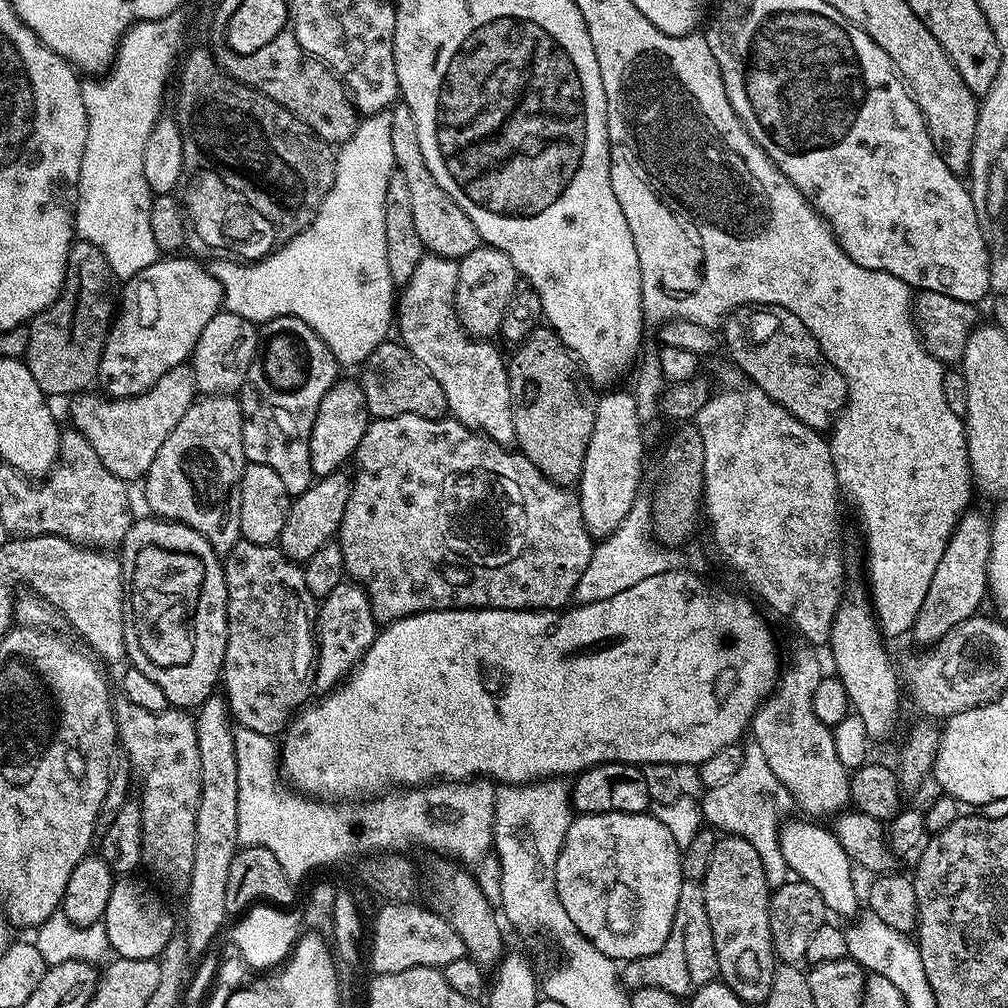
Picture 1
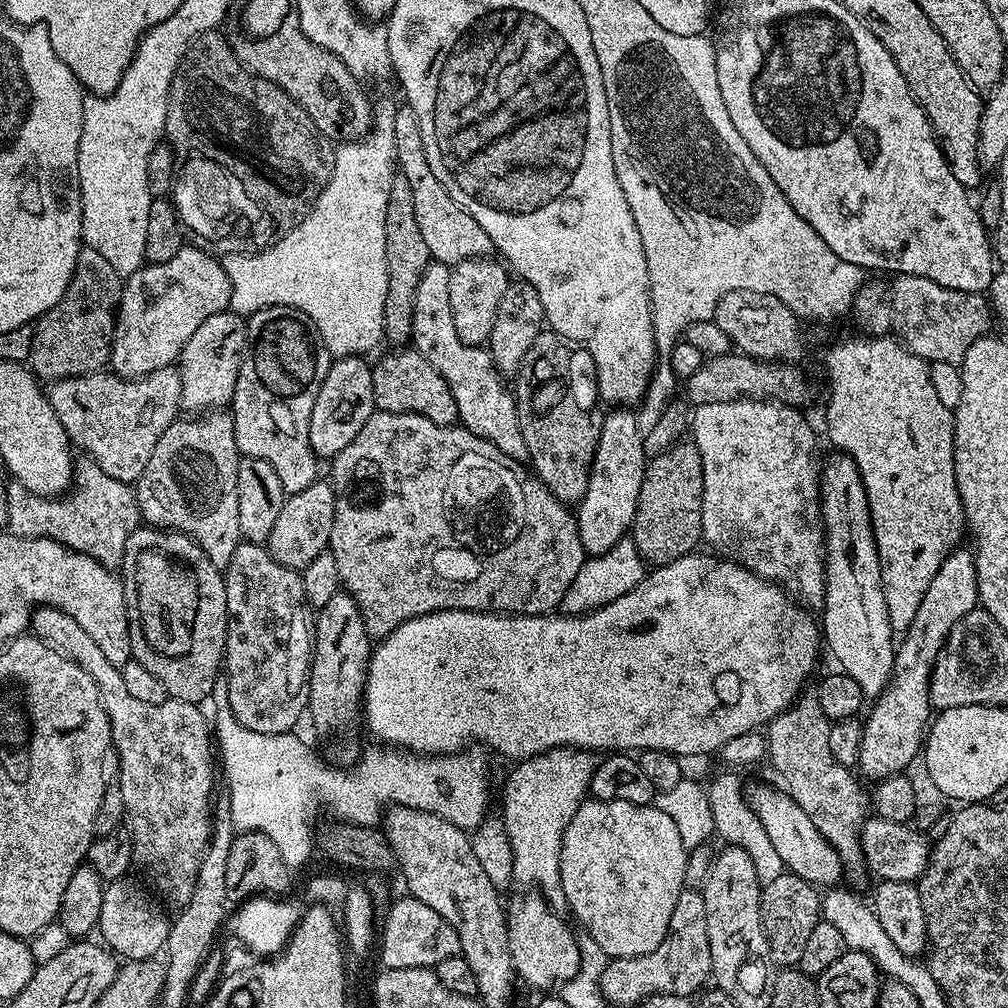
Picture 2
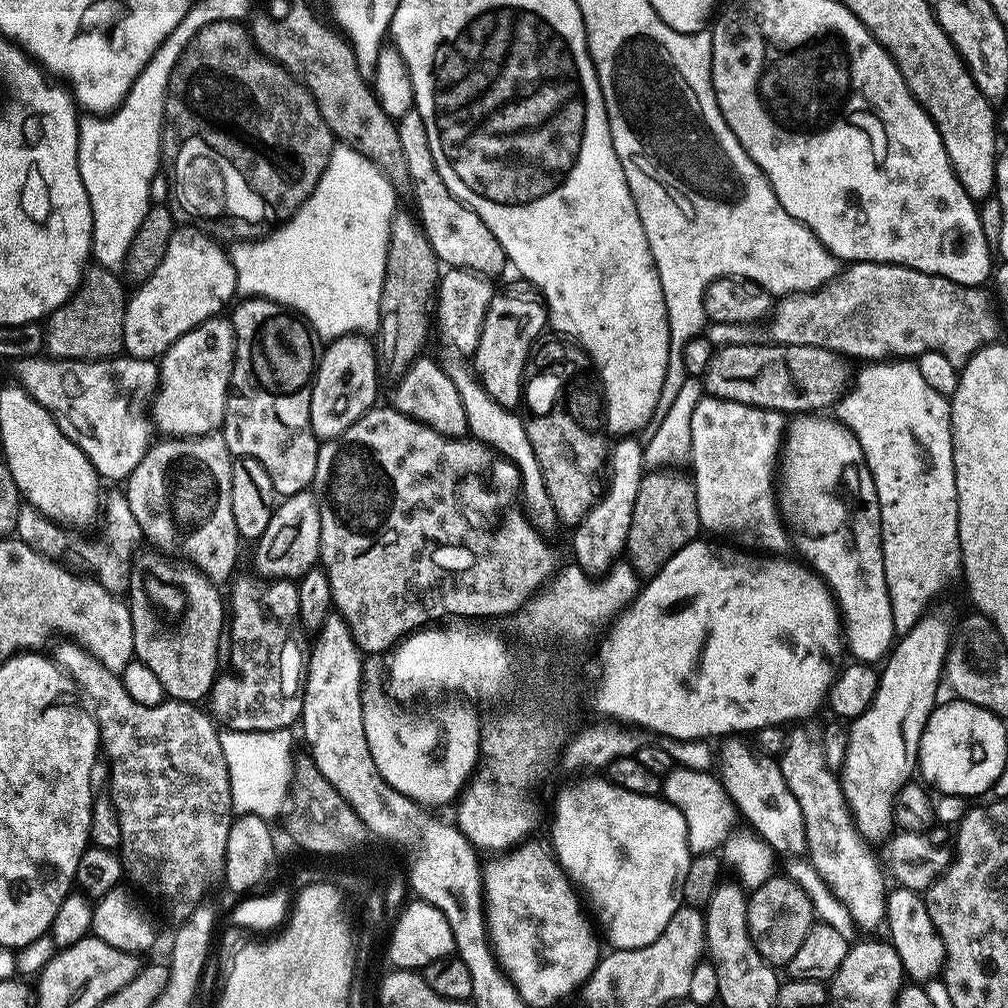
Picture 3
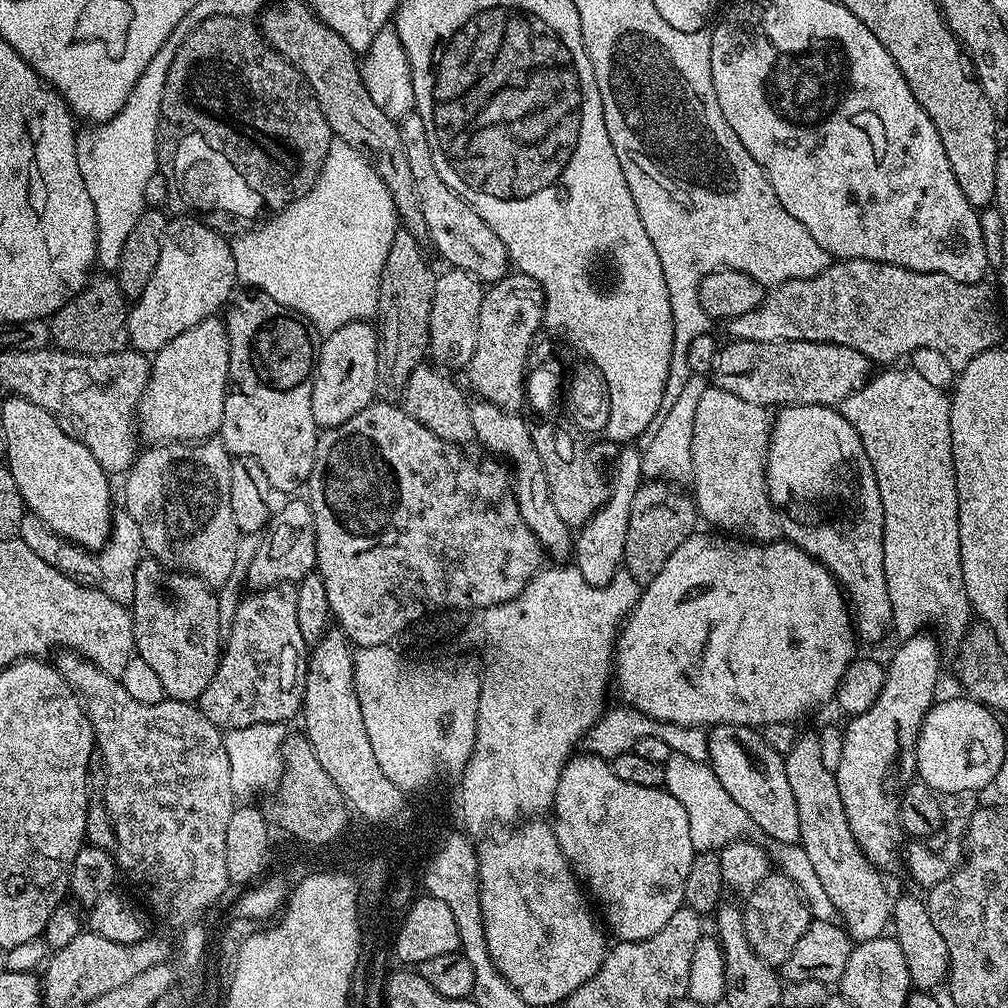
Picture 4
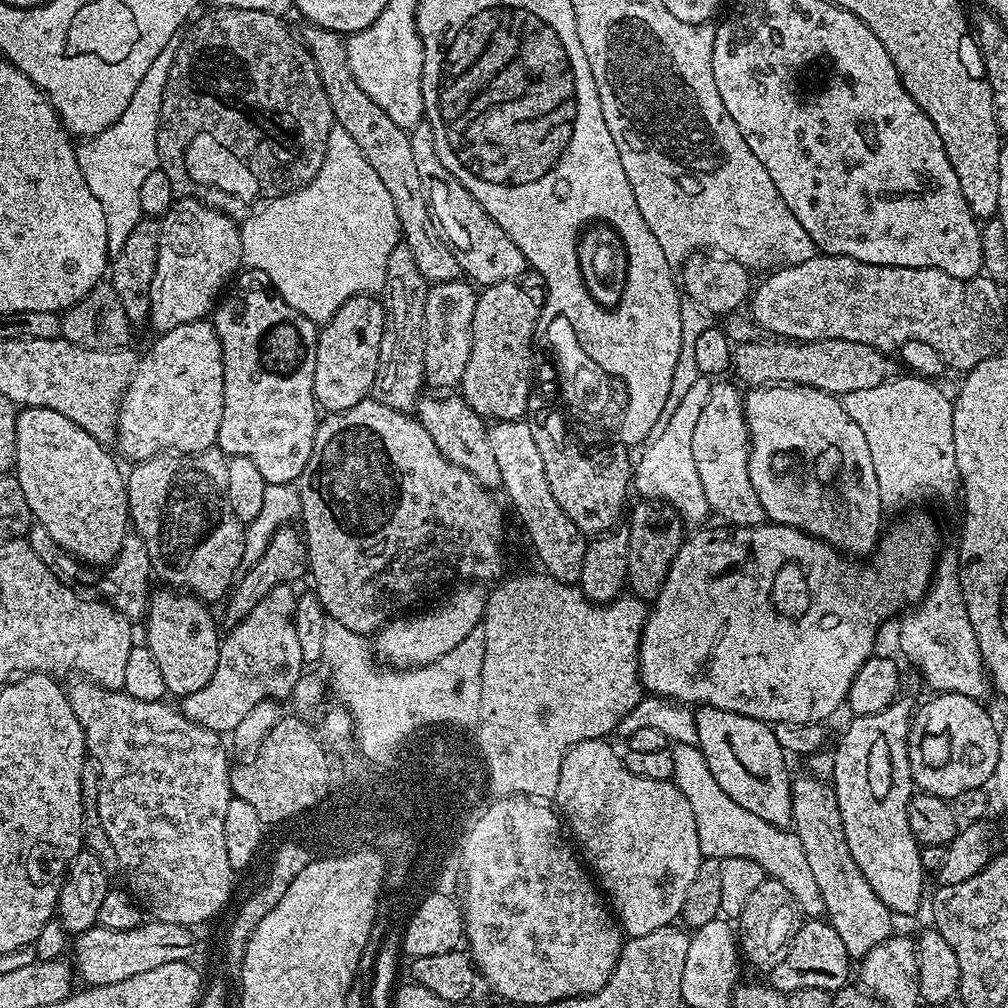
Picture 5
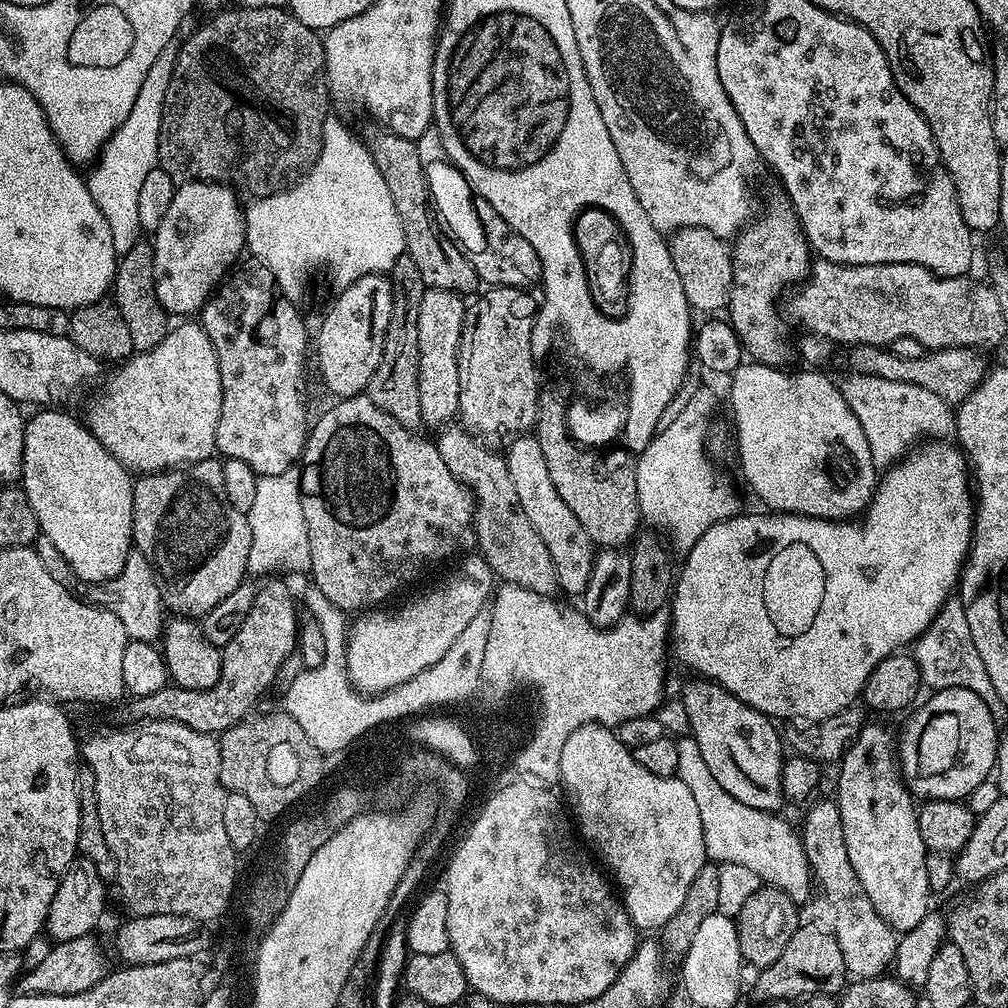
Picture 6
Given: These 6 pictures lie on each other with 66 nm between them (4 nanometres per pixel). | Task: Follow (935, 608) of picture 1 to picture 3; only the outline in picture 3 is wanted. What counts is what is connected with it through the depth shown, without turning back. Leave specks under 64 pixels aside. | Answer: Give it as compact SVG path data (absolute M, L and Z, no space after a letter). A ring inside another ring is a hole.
M935 610L925 612L909 632L903 633L893 643L891 652L888 653L878 672L874 702L870 702L868 709L856 720L851 721L848 728L849 744L846 748L845 762L838 775L856 828L869 842L881 841L893 831L892 806L896 794L898 790L902 790L902 786L910 783L917 771L922 730L936 708L938 703L936 695L939 694L940 688L942 692L944 663L948 657L948 648L952 645L953 631L954 620L951 620L946 613Z

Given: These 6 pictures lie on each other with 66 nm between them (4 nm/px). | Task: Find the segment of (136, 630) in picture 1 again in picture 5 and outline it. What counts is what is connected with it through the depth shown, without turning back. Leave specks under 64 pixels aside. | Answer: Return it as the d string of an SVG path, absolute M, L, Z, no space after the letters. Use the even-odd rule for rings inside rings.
M160 586L151 593L148 601L148 640L146 647L158 662L162 679L166 681L169 693L176 698L202 690L218 666L220 641L222 639L218 620L208 613L209 605L195 596L175 588Z

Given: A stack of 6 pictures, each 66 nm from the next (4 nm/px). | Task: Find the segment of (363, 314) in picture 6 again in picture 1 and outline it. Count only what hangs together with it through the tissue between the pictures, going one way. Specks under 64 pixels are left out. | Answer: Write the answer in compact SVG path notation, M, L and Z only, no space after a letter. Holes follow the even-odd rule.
M337 379L336 384L325 394L318 406L318 414L314 418L314 426L310 430L310 470L313 477L329 476L331 472L341 471L344 463L351 461L356 455L356 447L362 442L362 434L366 434L370 417L366 406L366 394L362 394L359 383L355 379Z

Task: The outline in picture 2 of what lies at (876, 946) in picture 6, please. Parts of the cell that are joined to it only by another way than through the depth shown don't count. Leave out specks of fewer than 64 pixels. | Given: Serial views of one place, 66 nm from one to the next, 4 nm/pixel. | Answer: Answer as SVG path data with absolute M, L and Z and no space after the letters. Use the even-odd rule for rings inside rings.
M815 691L801 692L795 704L782 710L782 714L775 716L766 725L767 763L772 764L777 778L781 780L779 783L783 791L794 798L802 810L806 810L810 824L818 826L818 834L822 834L822 838L834 846L842 863L845 866L859 865L862 860L860 828L866 819L866 796L860 793L861 781L854 775L853 769L838 762L833 750L830 750L832 725L833 721L822 714L822 706Z

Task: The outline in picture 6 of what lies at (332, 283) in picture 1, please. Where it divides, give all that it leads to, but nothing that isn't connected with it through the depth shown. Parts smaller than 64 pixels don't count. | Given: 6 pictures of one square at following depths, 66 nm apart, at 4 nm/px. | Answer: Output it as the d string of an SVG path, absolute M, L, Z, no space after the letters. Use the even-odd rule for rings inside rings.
M336 114L326 118L322 126L322 142L324 148L316 165L301 180L280 192L253 199L253 204L244 208L244 238L247 251L252 251L251 259L274 274L283 299L293 302L299 301L312 272L319 268L328 267L329 278L336 283L337 289L342 289L366 274L391 273L396 259L406 252L404 231L398 210L394 210L394 198L390 198L386 178L382 178L378 166L374 166L367 143L363 139L356 140L355 134L348 132Z

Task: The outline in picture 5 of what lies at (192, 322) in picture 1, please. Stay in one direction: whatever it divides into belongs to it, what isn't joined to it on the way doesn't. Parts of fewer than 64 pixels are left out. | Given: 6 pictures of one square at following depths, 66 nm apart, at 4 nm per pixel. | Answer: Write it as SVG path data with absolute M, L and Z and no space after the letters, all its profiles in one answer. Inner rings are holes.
M177 199L171 210L160 220L158 262L154 282L150 286L148 324L156 327L157 333L163 334L174 330L174 326L205 319L213 311L226 285L241 271L243 259L237 221L232 221L226 213L219 212L218 209L211 208L210 205L203 204L200 200Z

